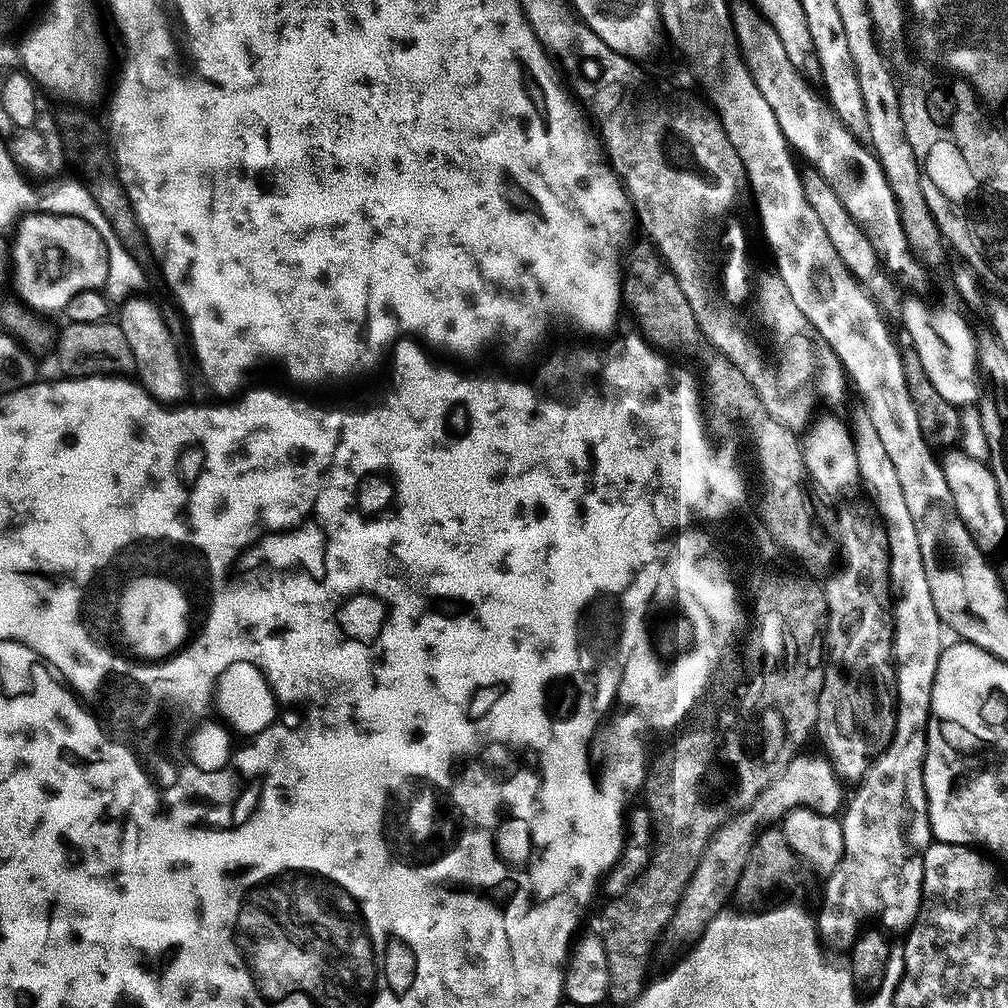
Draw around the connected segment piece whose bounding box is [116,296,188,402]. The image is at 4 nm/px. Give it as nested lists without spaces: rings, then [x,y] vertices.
[[[132,296],[119,305],[120,314],[116,322],[130,342],[130,350],[134,354],[135,375],[139,383],[150,395],[161,402],[180,402],[188,392],[188,376],[184,373],[184,364],[180,361],[180,352],[176,349],[177,337],[167,328],[159,307],[150,301]]]

